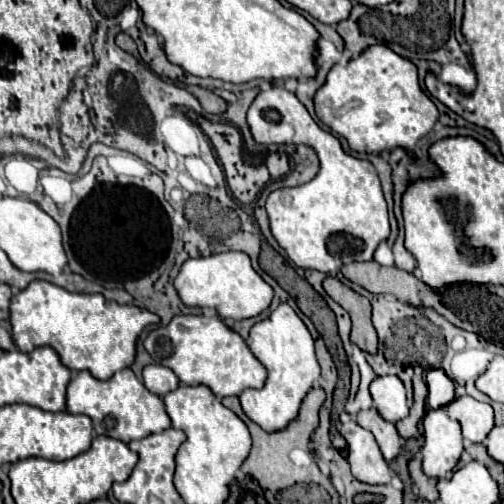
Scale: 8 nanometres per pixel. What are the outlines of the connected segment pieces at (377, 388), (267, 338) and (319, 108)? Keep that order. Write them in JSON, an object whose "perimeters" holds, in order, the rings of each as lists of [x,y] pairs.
{"perimeters":[[[[378,376],[370,384],[370,394],[378,414],[384,420],[398,422],[408,416],[406,390],[398,376]]],[[[280,304],[274,312],[270,312],[268,318],[256,322],[250,328],[248,348],[264,364],[264,368],[268,370],[268,378],[266,378],[264,388],[244,390],[240,394],[242,410],[260,428],[268,432],[282,430],[288,426],[292,418],[296,418],[302,398],[306,396],[306,392],[314,386],[314,382],[320,376],[320,366],[316,362],[312,336],[308,328],[304,326],[304,322],[300,320],[300,316],[288,304]]],[[[374,44],[366,48],[356,60],[350,60],[346,66],[334,66],[328,72],[326,82],[314,94],[314,106],[316,106],[316,116],[334,132],[344,136],[352,150],[368,152],[368,154],[392,150],[396,146],[402,146],[408,152],[412,152],[418,140],[426,136],[432,130],[434,122],[438,120],[438,108],[420,88],[416,66],[410,60],[386,48],[384,44]]]]}

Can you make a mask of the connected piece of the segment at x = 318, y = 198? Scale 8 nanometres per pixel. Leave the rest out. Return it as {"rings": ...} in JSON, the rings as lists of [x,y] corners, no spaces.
{"rings":[[[272,84],[268,90],[262,90],[246,116],[246,122],[250,126],[252,138],[256,144],[268,144],[268,142],[286,142],[286,144],[308,144],[318,152],[320,158],[320,172],[314,176],[310,182],[294,186],[294,188],[278,188],[270,192],[266,198],[266,212],[270,218],[270,230],[272,236],[278,240],[278,244],[284,248],[288,258],[298,266],[298,268],[314,268],[320,272],[336,272],[340,270],[348,260],[372,260],[372,254],[380,242],[384,242],[390,234],[390,224],[388,224],[388,206],[382,196],[380,180],[378,174],[372,166],[370,160],[356,158],[348,154],[340,140],[322,130],[304,104],[296,98],[296,94],[288,92],[286,88]]]}

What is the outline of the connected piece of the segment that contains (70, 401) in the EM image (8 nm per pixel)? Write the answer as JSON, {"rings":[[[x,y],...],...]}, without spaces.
{"rings":[[[130,368],[116,372],[104,382],[92,378],[88,372],[74,374],[66,388],[66,410],[72,414],[86,414],[92,420],[96,434],[122,440],[124,444],[170,428],[170,418],[162,398],[148,392]]]}

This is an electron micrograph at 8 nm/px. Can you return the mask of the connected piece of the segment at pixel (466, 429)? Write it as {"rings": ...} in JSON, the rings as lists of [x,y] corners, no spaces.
{"rings":[[[460,396],[448,404],[448,414],[452,420],[458,420],[462,426],[464,440],[484,442],[488,432],[494,426],[492,406],[478,402],[472,396]]]}

